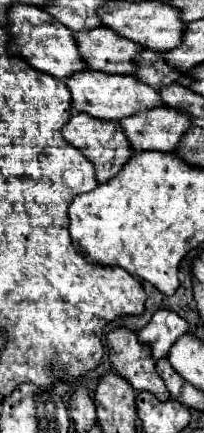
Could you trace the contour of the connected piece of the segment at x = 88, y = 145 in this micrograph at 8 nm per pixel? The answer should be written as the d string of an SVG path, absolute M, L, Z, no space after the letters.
M78 113L70 117L70 121L64 125L62 135L66 137L68 143L78 147L94 163L98 183L106 183L108 179L112 179L120 171L120 167L134 155L134 149L130 147L130 143L126 143L126 135L122 135L120 121L100 121L94 119L92 115Z

